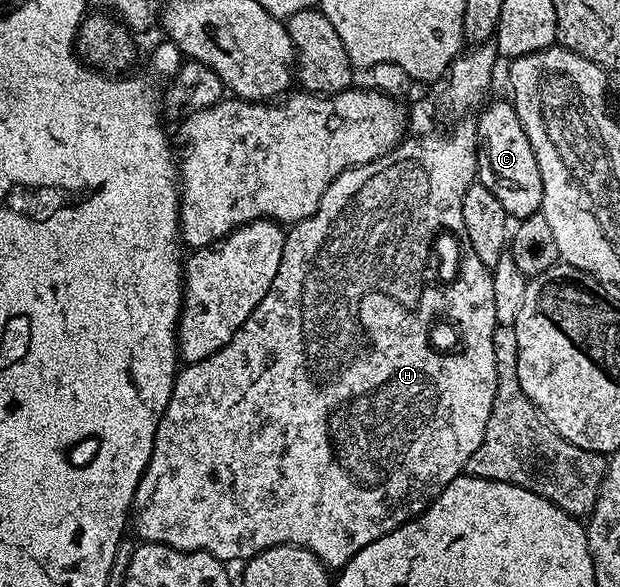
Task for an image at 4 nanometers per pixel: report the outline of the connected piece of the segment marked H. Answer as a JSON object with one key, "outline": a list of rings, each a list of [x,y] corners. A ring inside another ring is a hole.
{"outline":[[[473,119],[460,121],[454,132],[447,136],[442,132],[430,132],[427,136],[410,139],[403,139],[397,148],[378,160],[346,168],[332,181],[328,190],[324,190],[324,198],[320,198],[318,209],[286,232],[280,270],[276,270],[276,278],[272,278],[268,294],[264,294],[264,298],[260,298],[260,306],[248,314],[244,326],[236,330],[232,342],[198,364],[185,365],[174,377],[172,398],[164,414],[158,417],[152,458],[134,495],[132,532],[134,528],[139,541],[163,544],[178,552],[207,552],[223,562],[245,562],[269,548],[295,544],[297,548],[307,548],[316,554],[316,558],[320,558],[327,569],[340,570],[357,552],[364,550],[364,546],[376,542],[376,538],[384,538],[384,534],[419,516],[440,495],[444,486],[448,486],[448,482],[466,472],[468,458],[472,458],[472,454],[476,454],[476,446],[484,442],[488,414],[492,414],[492,402],[496,398],[496,354],[492,354],[492,334],[499,323],[492,290],[494,274],[488,266],[484,266],[484,262],[480,262],[476,250],[472,250],[468,230],[464,230],[464,194],[468,194],[468,186],[476,183],[480,141]],[[441,232],[447,232],[454,239],[462,257],[458,260],[458,273],[454,280],[446,280],[446,298],[440,302],[428,302],[428,310],[424,306],[424,312],[428,312],[432,318],[422,318],[420,322],[420,316],[426,314],[408,312],[410,288],[404,284],[406,276],[410,280],[410,258],[412,254],[416,258],[416,254],[424,252],[428,240],[437,241]],[[454,302],[456,314],[460,316],[460,324],[466,332],[466,342],[452,342],[452,346],[440,348],[434,344],[434,312],[436,306],[448,308],[448,304],[450,310],[454,310]],[[424,320],[430,320],[426,326],[426,340],[422,334],[418,334],[424,332]]]}

